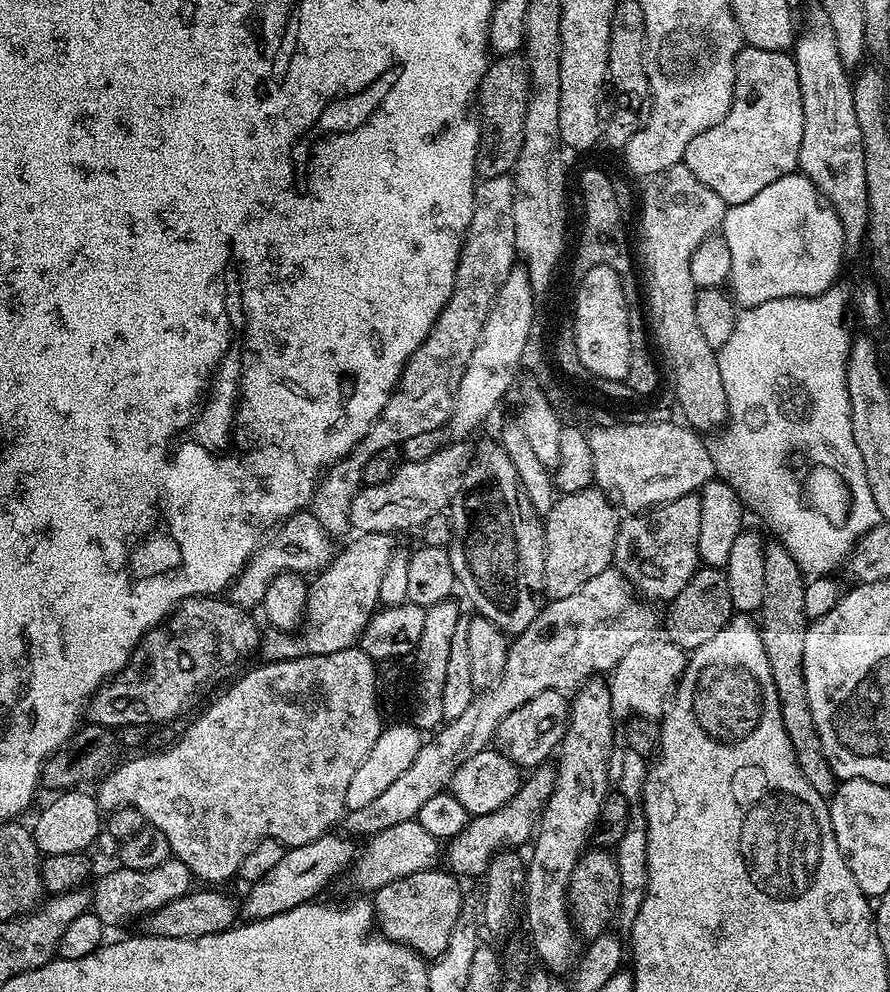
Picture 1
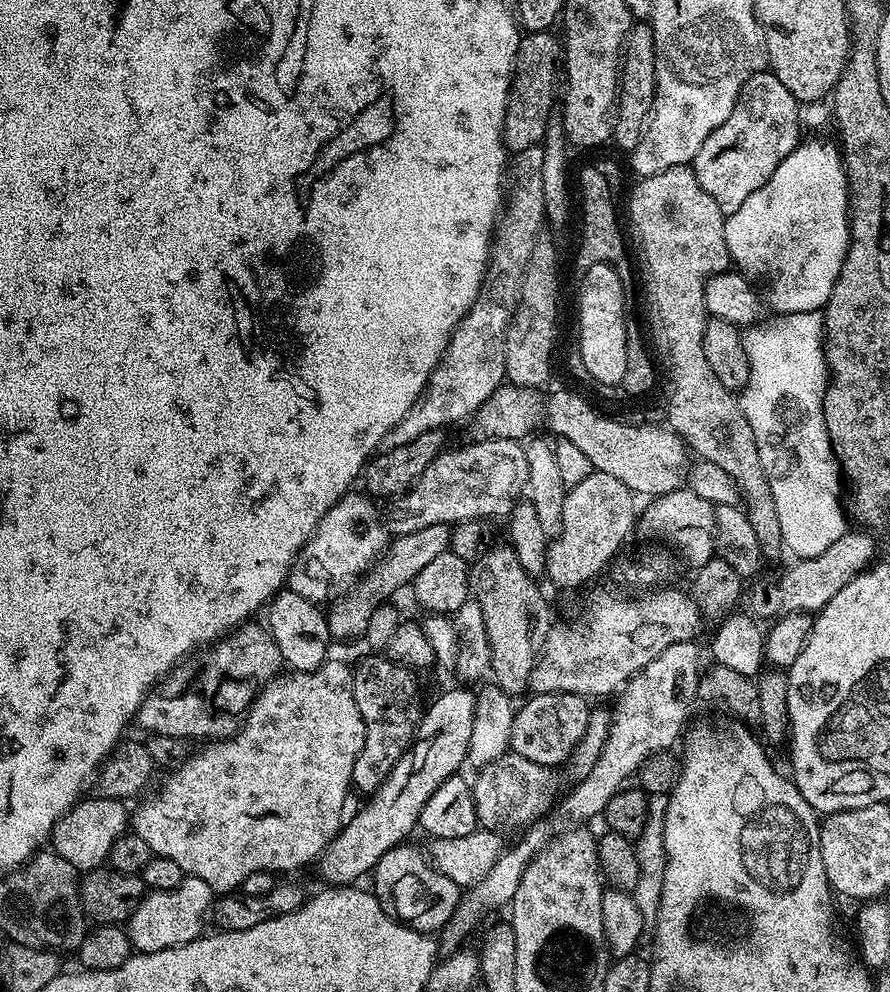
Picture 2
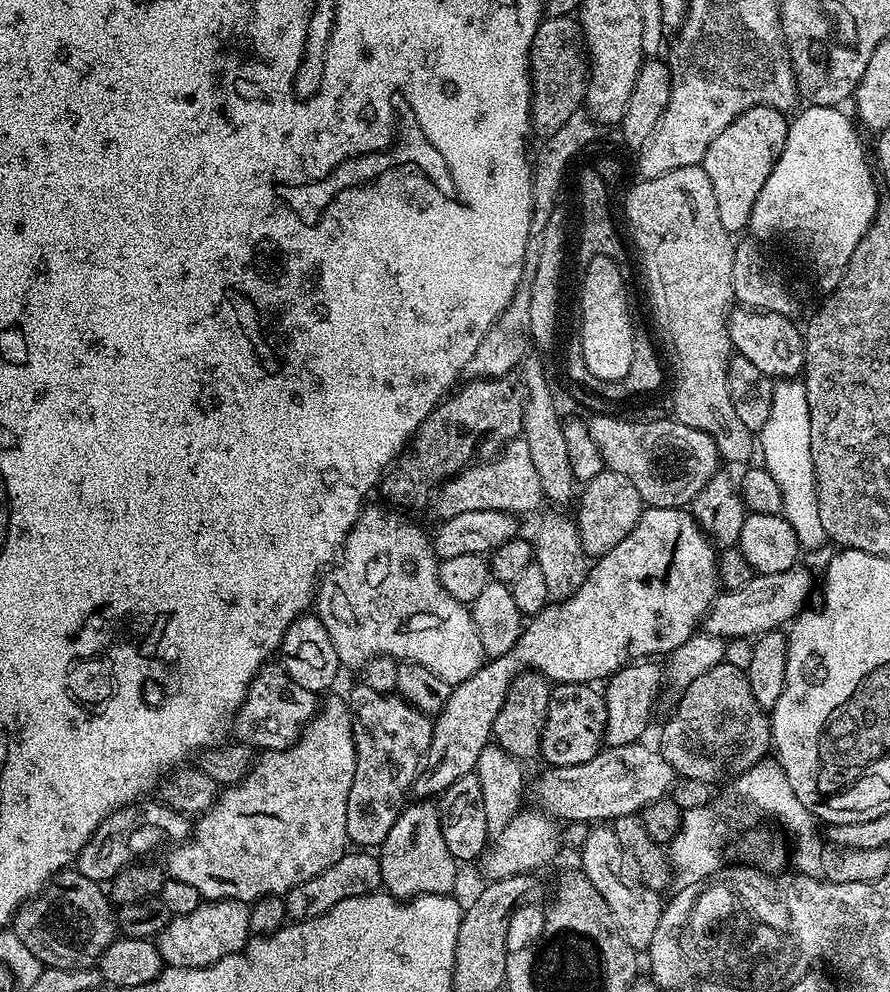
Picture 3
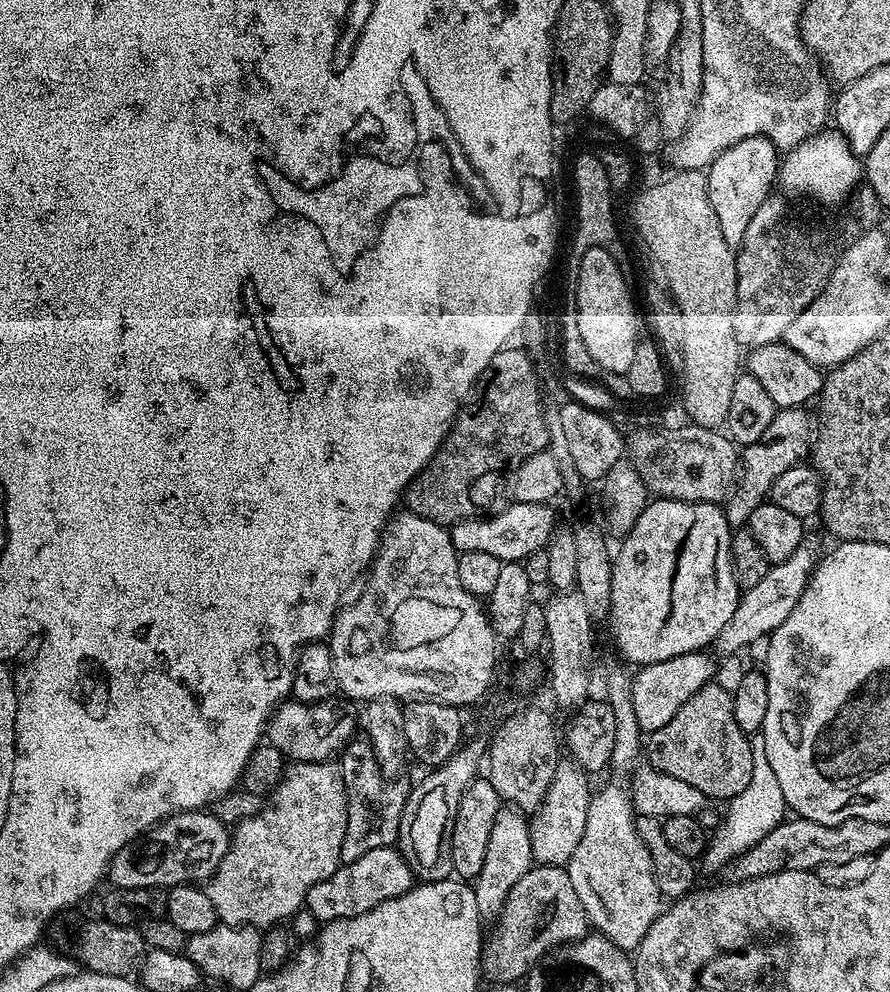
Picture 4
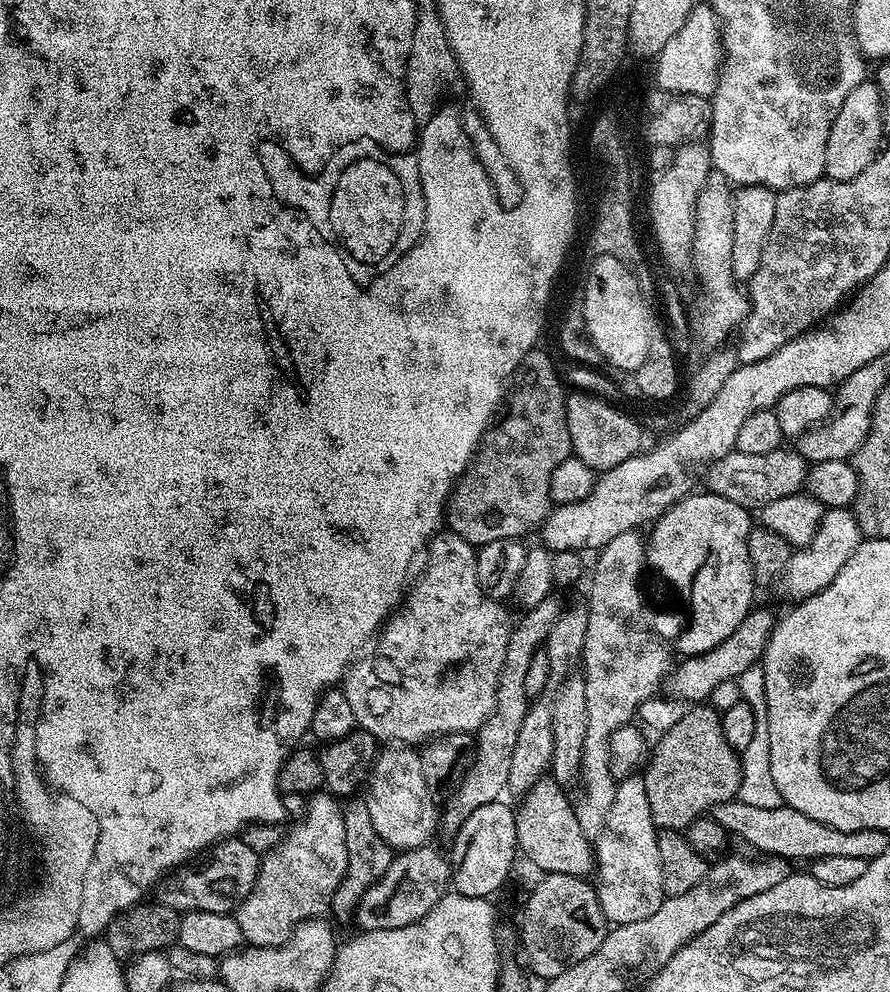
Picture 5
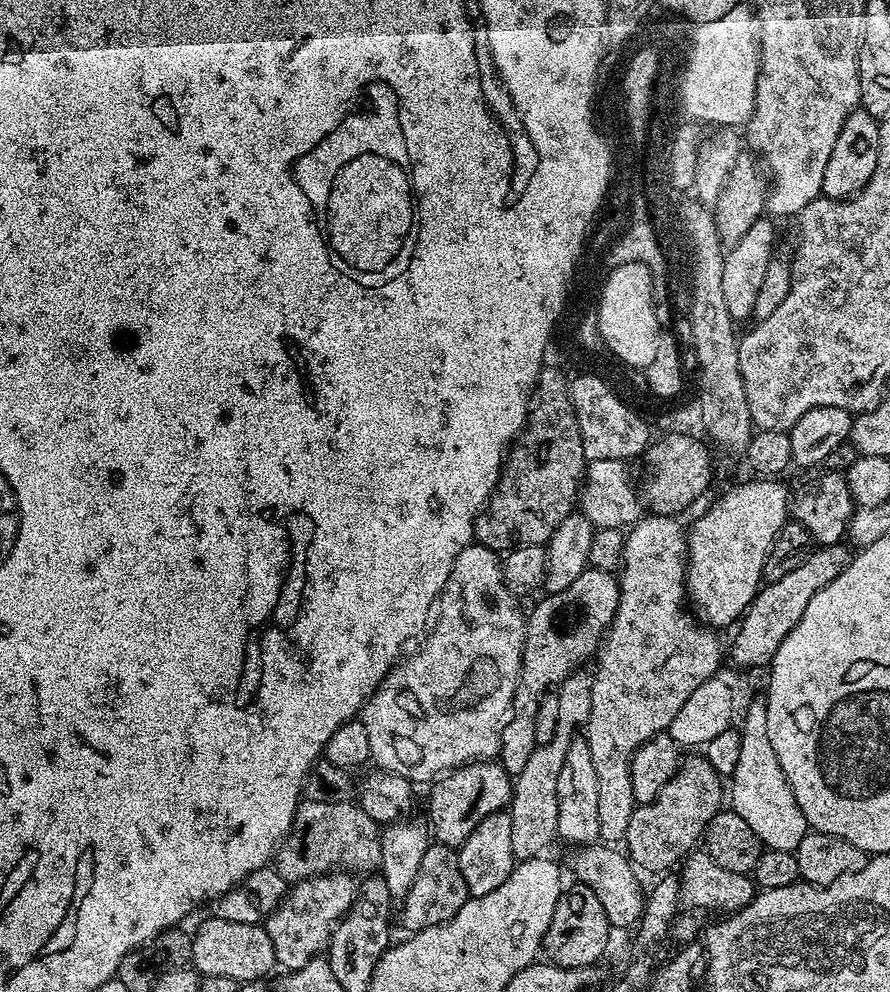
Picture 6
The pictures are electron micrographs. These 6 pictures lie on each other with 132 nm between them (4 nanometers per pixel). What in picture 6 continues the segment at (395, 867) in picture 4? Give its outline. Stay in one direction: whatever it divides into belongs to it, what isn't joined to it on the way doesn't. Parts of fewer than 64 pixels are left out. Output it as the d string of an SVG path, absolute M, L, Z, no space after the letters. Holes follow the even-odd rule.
M429 843L426 854L422 858L422 866L418 870L418 878L414 878L414 886L402 898L404 904L398 908L400 924L405 933L421 932L423 928L438 926L462 910L464 903L470 899L468 887L462 878L462 870L458 866L459 851L447 848L444 844Z

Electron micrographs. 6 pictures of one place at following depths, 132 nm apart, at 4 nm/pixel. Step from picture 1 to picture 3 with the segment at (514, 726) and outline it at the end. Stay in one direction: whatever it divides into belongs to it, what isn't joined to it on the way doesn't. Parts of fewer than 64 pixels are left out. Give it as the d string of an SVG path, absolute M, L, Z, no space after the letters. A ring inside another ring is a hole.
M557 684L550 694L550 702L546 710L546 722L540 731L539 755L544 756L545 765L561 768L562 766L578 766L582 762L590 762L602 751L604 731L606 730L606 702L603 691L591 684Z

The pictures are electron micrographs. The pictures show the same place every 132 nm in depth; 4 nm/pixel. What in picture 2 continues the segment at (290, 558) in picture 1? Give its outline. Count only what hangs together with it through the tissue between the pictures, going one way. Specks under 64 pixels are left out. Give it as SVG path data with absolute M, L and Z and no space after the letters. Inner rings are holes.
M353 490L327 512L292 563L287 591L302 594L302 598L315 604L327 605L351 588L385 555L390 544L390 533L382 519L382 512L371 503L375 504L367 495Z

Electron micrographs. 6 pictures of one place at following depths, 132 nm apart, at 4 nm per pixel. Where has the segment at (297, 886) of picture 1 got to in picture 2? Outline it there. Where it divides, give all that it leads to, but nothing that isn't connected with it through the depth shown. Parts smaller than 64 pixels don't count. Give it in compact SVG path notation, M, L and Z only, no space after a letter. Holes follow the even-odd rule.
M452 688L449 692L444 692L432 705L423 709L420 717L420 723L416 725L416 739L398 758L394 770L390 772L380 789L371 793L367 802L361 807L360 811L354 814L341 827L340 833L324 847L324 853L320 856L318 867L320 867L320 876L328 886L352 886L360 879L367 877L372 869L376 867L378 858L386 854L391 848L405 843L409 839L408 835L412 831L417 831L422 806L430 802L430 794L442 786L451 776L457 775L461 771L460 767L465 767L468 759L468 747L470 746L470 730L474 730L474 712L476 710L476 692L470 690L467 692L464 688Z

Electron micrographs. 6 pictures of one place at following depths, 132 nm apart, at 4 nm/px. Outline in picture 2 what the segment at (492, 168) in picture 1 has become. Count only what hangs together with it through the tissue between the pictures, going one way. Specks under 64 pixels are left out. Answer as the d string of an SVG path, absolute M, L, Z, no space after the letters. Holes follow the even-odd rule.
M545 30L521 35L504 119L504 142L509 153L515 154L540 144L548 129L548 119L554 111L552 95L556 92L556 71L562 68L562 40L554 33Z

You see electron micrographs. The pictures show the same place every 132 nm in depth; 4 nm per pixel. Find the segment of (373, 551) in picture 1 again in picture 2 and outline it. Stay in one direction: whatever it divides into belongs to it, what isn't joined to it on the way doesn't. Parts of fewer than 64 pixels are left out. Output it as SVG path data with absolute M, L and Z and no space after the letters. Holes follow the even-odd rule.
M447 524L425 526L423 530L414 530L405 536L396 536L391 541L385 555L381 556L351 588L347 589L327 609L328 629L333 641L352 640L355 636L363 637L367 622L377 606L385 603L399 588L413 583L416 575L427 566L438 554L449 551L454 532ZM333 607L333 608L332 608ZM332 608L332 609L331 609Z

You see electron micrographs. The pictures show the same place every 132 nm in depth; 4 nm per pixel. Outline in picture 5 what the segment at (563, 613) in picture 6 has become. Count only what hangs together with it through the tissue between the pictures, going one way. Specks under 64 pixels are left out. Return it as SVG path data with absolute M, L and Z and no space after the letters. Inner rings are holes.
M559 595L548 596L538 606L527 609L520 621L512 624L510 642L506 642L506 662L502 662L502 670L498 678L498 698L490 718L480 727L476 737L476 757L468 767L464 781L460 783L451 797L452 805L443 809L438 820L441 833L455 834L478 806L486 806L490 802L501 799L508 792L508 779L510 778L510 762L514 755L514 746L518 739L518 730L522 730L522 718L530 715L530 701L526 694L526 670L530 667L530 658L541 651L544 639L550 634L554 622L562 611Z

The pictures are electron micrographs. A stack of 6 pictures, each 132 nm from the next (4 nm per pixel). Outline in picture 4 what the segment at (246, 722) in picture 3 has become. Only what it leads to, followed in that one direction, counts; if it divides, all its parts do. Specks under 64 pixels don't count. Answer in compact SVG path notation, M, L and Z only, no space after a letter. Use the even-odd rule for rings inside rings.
M347 698L320 700L317 704L285 702L272 713L266 725L267 743L292 762L323 764L331 761L357 735L356 708L357 705Z

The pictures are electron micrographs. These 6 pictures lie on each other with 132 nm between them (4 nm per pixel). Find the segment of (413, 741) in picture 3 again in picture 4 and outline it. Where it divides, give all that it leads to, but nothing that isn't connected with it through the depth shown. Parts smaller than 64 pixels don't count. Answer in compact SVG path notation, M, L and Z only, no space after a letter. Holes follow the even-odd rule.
M353 738L339 753L338 767L344 779L344 789L348 795L348 817L346 818L346 834L342 842L343 863L349 864L362 854L370 854L370 850L387 848L397 843L400 834L400 820L404 816L406 796L396 788L391 788L389 781L380 771L380 763L371 743L364 738Z

